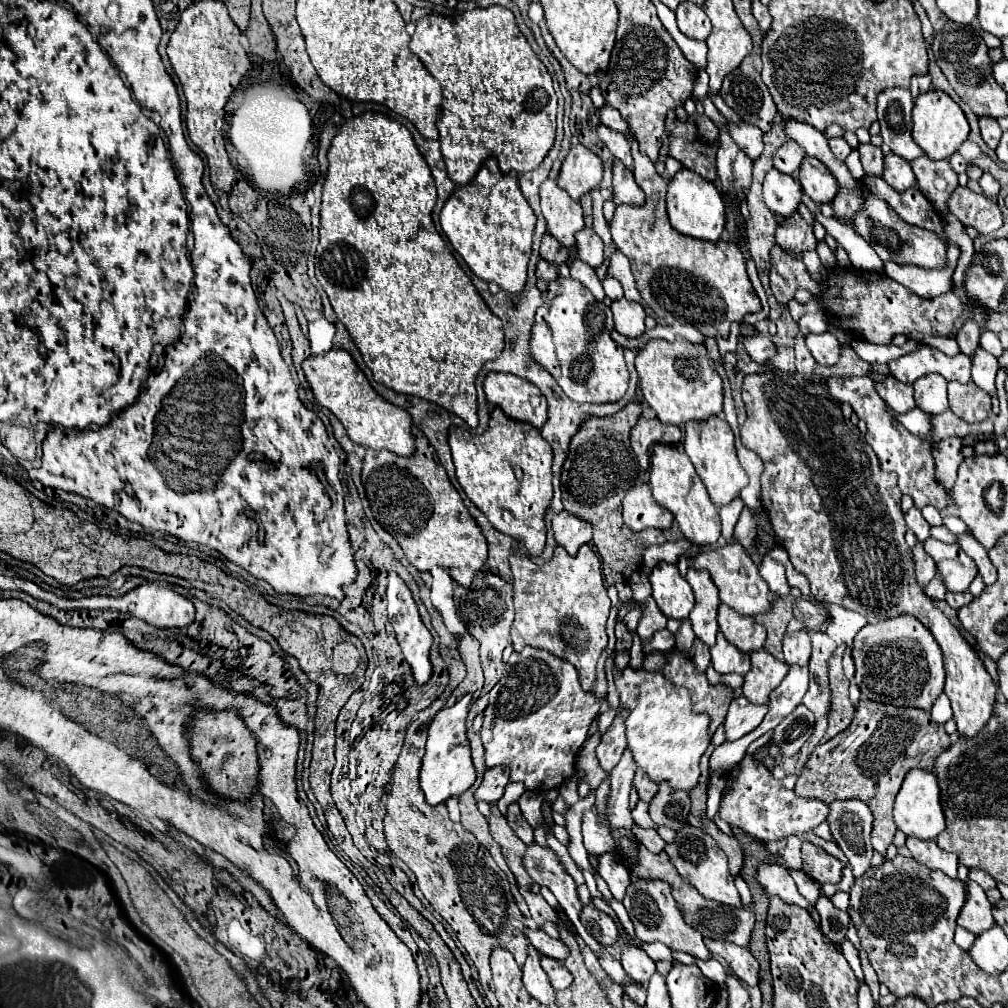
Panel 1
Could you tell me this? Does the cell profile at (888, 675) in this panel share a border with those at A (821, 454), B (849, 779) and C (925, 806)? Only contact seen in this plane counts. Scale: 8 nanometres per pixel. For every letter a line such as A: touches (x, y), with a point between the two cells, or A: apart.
A: touches (932, 635)
B: touches (896, 705)
C: apart

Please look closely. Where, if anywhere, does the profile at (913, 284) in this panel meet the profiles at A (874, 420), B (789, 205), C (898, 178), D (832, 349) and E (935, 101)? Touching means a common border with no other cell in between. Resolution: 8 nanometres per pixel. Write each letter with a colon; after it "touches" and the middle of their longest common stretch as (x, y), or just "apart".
A: apart
B: apart
C: apart
D: apart
E: apart

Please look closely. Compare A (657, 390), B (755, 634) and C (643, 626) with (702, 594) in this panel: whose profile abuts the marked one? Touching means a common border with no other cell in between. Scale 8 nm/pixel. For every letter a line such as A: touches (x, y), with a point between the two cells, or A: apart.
A: apart
B: touches (717, 617)
C: apart

